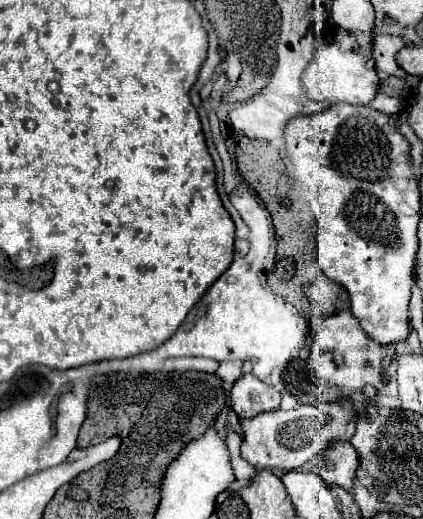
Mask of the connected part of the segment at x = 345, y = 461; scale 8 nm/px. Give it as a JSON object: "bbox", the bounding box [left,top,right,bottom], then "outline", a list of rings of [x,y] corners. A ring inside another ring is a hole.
{"bbox":[316,441,360,493],"outline":[[[344,441],[330,445],[322,453],[322,463],[316,467],[316,471],[328,485],[338,485],[344,487],[348,493],[354,493],[354,477],[358,465],[360,461],[356,449],[348,441]],[[328,461],[332,463],[332,469],[328,467]]]}

